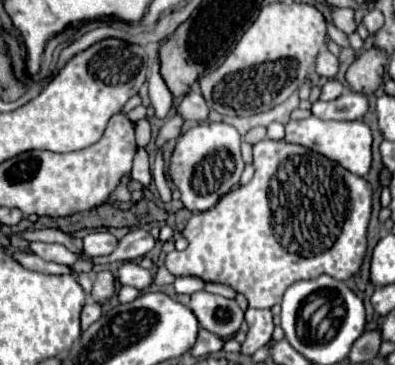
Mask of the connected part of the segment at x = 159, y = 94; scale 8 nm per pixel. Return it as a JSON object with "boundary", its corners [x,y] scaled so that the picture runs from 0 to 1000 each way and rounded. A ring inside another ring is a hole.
{"boundary":[[[397,156],[377,162],[372,227],[377,227],[377,266],[382,266],[382,288],[392,293],[392,315],[408,321],[408,326],[423,321],[428,299],[438,293],[438,260],[433,260],[433,249],[423,244],[423,233],[413,227],[413,216],[403,205],[403,167],[397,167]]]}

